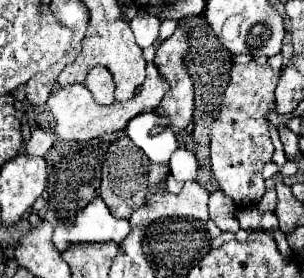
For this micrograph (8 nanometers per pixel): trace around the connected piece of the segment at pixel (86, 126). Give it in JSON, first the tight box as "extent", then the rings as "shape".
{"extent":[46,64,168,140],"shape":[[[154,64],[146,66],[146,80],[142,84],[142,88],[136,92],[136,96],[132,96],[126,102],[114,102],[110,106],[100,106],[94,102],[92,92],[84,86],[84,84],[68,84],[64,88],[58,88],[50,94],[46,106],[50,110],[50,114],[56,118],[56,128],[54,128],[54,138],[64,138],[64,140],[90,140],[90,138],[98,138],[106,132],[120,132],[126,128],[126,124],[138,116],[144,110],[156,110],[156,106],[160,104],[162,96],[168,90],[166,80],[162,80],[162,76],[158,74]]]}

